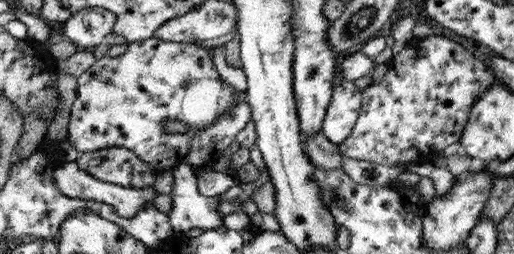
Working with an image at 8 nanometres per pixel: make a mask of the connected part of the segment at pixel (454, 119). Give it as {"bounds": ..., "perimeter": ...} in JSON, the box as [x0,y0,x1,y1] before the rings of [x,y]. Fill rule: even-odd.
{"bounds":[337,35,498,166],"perimeter":[[[442,35],[413,37],[386,65],[388,70],[383,79],[361,92],[357,123],[351,135],[337,145],[338,151],[345,157],[386,166],[396,166],[400,161],[420,165],[433,163],[438,151],[461,141],[475,102],[483,96],[486,88],[492,87],[492,82],[498,80],[481,60],[474,58],[474,54]]]}

